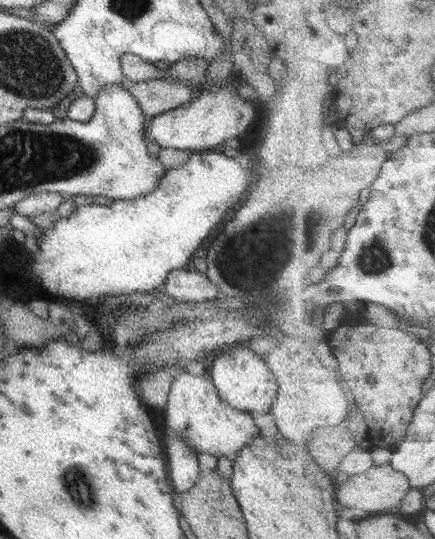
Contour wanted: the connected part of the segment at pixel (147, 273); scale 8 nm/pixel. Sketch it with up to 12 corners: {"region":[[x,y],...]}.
{"region":[[193,151],[149,194],[79,206],[22,275],[95,302],[190,268],[257,173]]}

